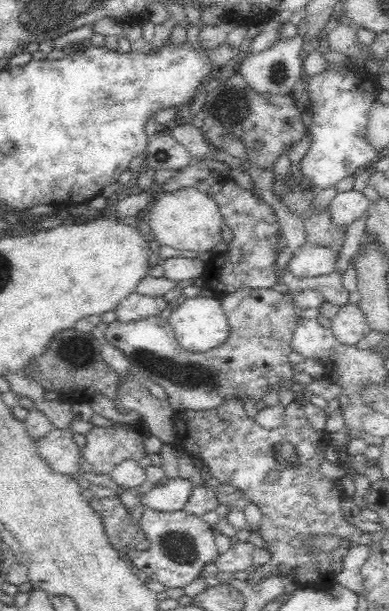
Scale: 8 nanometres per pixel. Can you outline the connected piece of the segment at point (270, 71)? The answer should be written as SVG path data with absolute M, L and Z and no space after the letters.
M282 39L270 49L260 53L247 53L240 63L238 74L245 80L247 87L259 95L287 96L293 92L295 83L301 79L302 56L305 49L303 39Z

